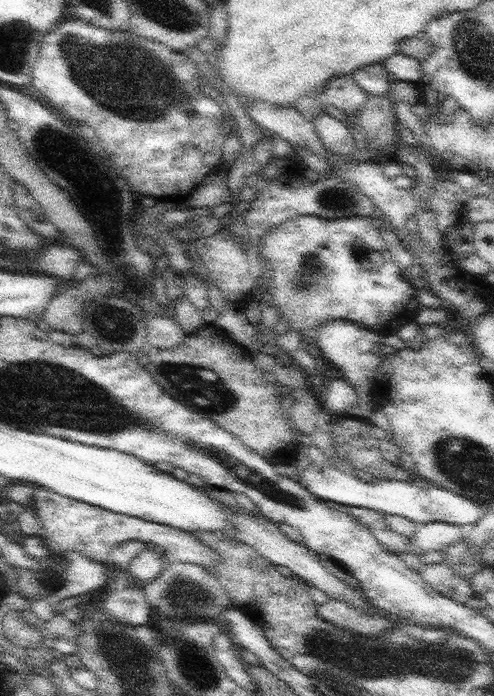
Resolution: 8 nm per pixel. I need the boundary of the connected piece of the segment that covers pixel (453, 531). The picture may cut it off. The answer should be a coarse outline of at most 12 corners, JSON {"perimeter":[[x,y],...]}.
{"perimeter":[[447,522],[420,526],[414,551],[444,551],[460,542],[467,529]]}

